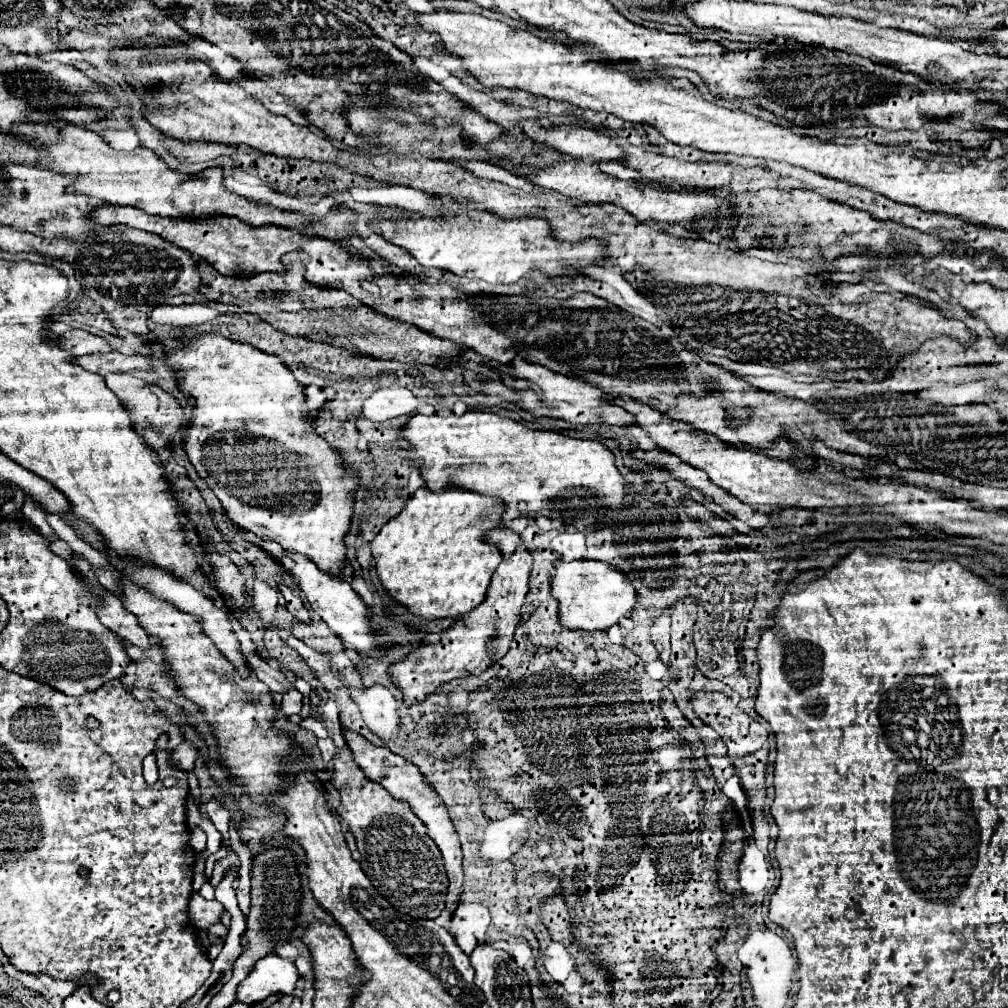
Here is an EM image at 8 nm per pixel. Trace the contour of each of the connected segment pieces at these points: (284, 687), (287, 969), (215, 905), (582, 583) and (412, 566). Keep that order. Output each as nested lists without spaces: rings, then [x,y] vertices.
[[[247,654],[247,662],[253,664],[253,672],[257,674],[257,678],[259,678],[261,682],[265,682],[275,694],[285,694],[287,690],[291,690],[289,680],[285,678],[285,674],[283,674],[277,666],[265,662],[265,660],[259,658],[257,654]]]
[[[269,954],[257,960],[249,976],[239,982],[237,1002],[255,1004],[271,994],[291,994],[297,980],[299,976],[293,960]]]
[[[193,894],[191,898],[191,904],[189,904],[189,910],[191,910],[191,922],[197,926],[197,928],[207,928],[215,922],[219,922],[221,914],[223,914],[223,906],[221,902],[217,900],[205,900],[201,894]]]
[[[571,560],[571,562],[557,562],[555,574],[551,576],[551,594],[559,602],[559,624],[567,630],[607,630],[609,626],[617,624],[621,616],[630,616],[637,602],[637,594],[631,582],[615,568],[605,562],[597,560]]]
[[[419,488],[413,498],[407,500],[399,516],[389,520],[381,532],[371,542],[371,554],[375,558],[377,576],[385,592],[411,614],[425,620],[437,618],[459,618],[471,608],[477,608],[483,602],[487,586],[495,568],[501,564],[503,556],[495,544],[489,544],[483,536],[491,528],[501,524],[503,504],[497,498],[485,498],[477,492],[447,488],[441,492],[431,492],[429,488]]]

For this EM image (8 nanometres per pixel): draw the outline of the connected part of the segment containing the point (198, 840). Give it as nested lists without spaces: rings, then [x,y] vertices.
[[[193,828],[191,830],[191,846],[195,852],[203,852],[205,850],[205,832],[201,828]]]

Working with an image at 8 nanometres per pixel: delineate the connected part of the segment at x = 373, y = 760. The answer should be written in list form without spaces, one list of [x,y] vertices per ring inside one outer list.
[[[343,730],[343,738],[347,742],[347,746],[353,752],[355,764],[365,772],[367,778],[371,778],[373,782],[379,782],[393,798],[403,800],[409,804],[409,808],[419,816],[419,820],[423,820],[423,824],[427,826],[427,834],[435,840],[437,848],[443,854],[443,862],[445,862],[445,870],[449,876],[449,892],[447,892],[447,906],[453,906],[459,900],[461,894],[461,886],[463,886],[463,870],[461,870],[461,844],[459,844],[459,836],[455,832],[455,826],[449,818],[447,806],[443,804],[443,800],[439,798],[439,794],[431,788],[431,784],[423,778],[423,774],[419,772],[417,766],[413,766],[411,762],[405,762],[405,758],[393,754],[389,748],[379,748],[373,746],[371,742],[367,742],[361,734]]]

